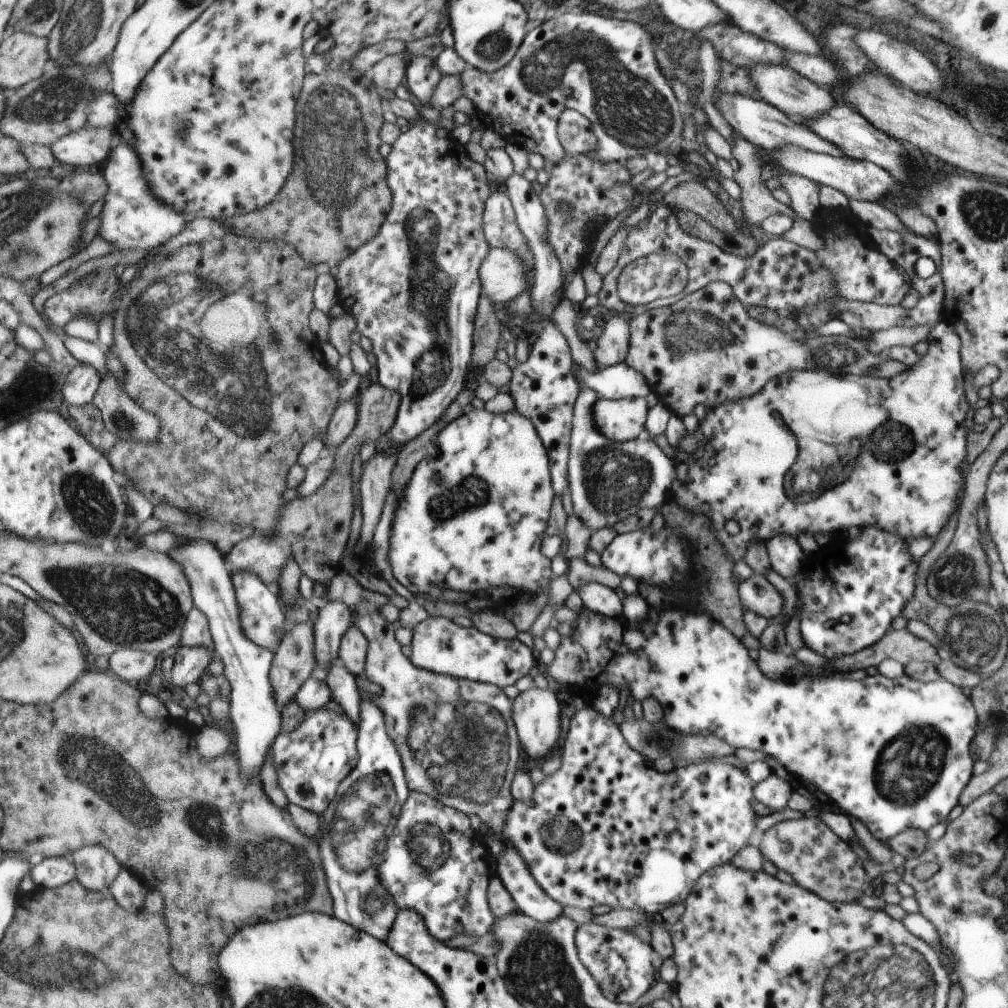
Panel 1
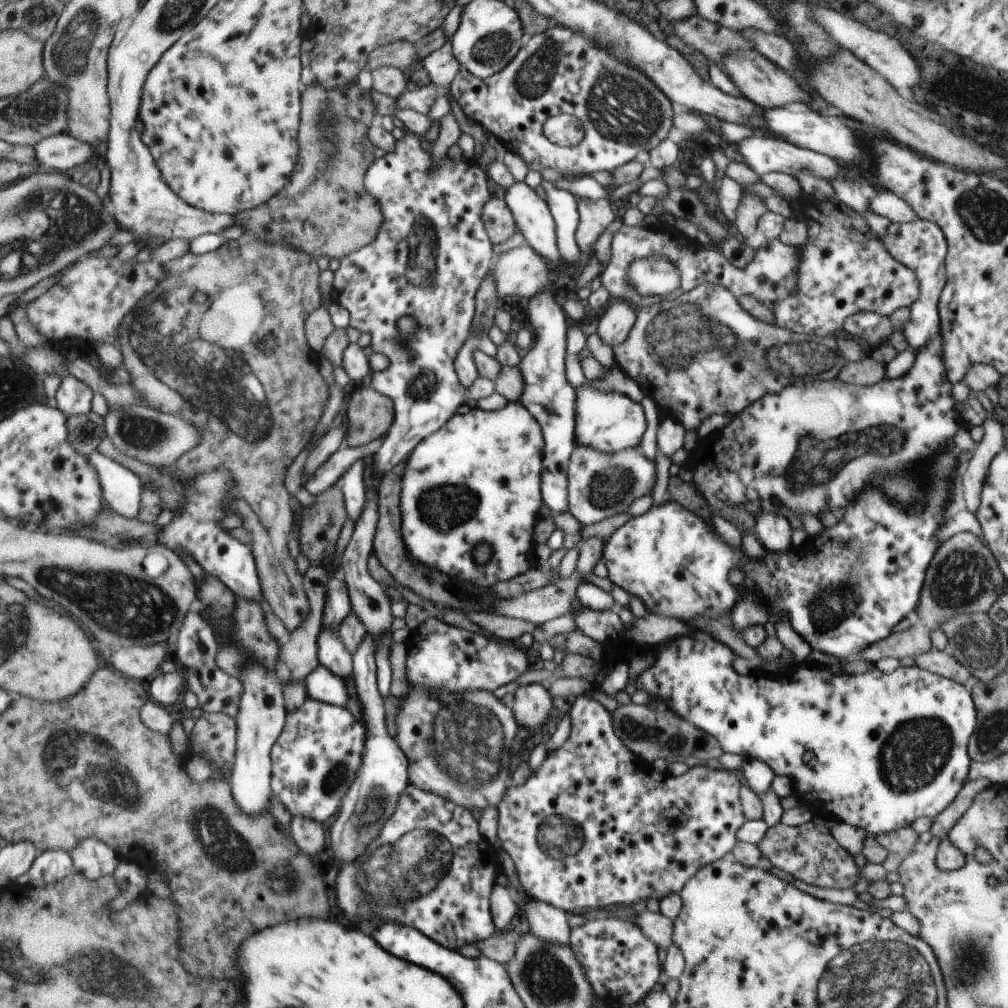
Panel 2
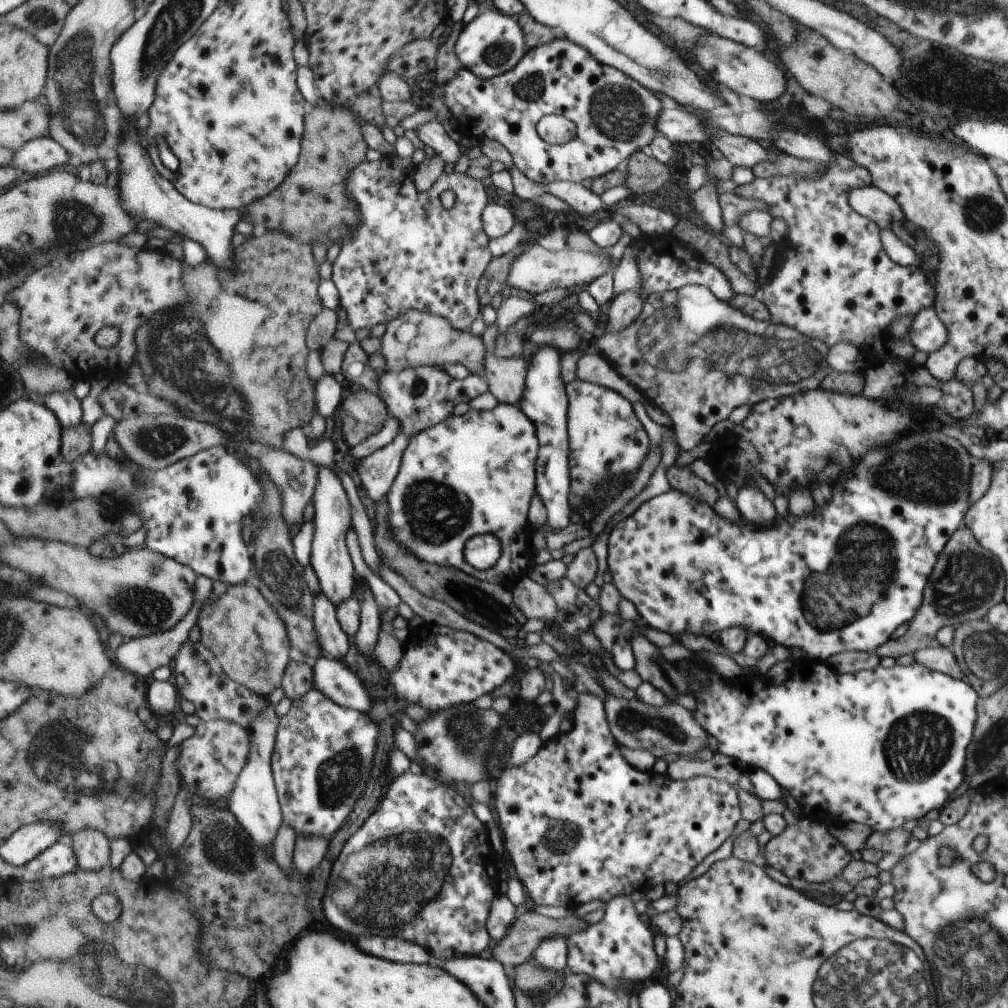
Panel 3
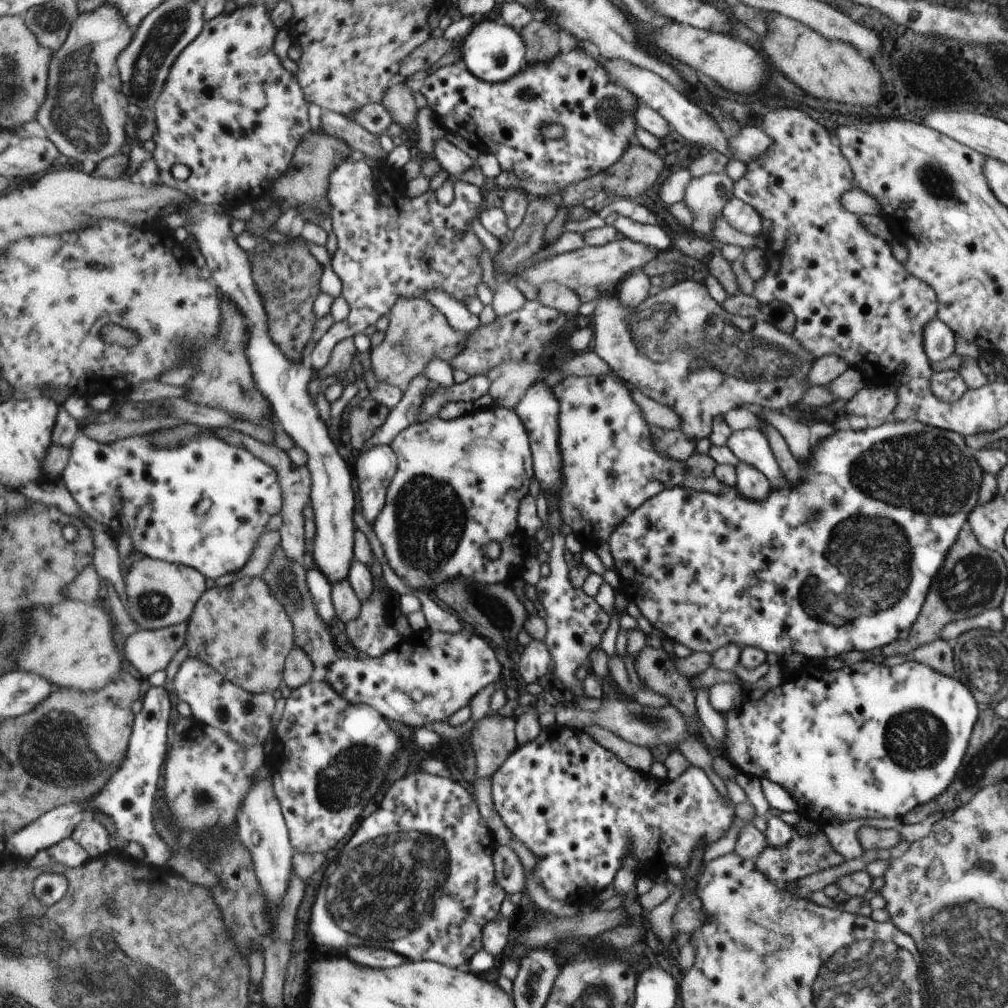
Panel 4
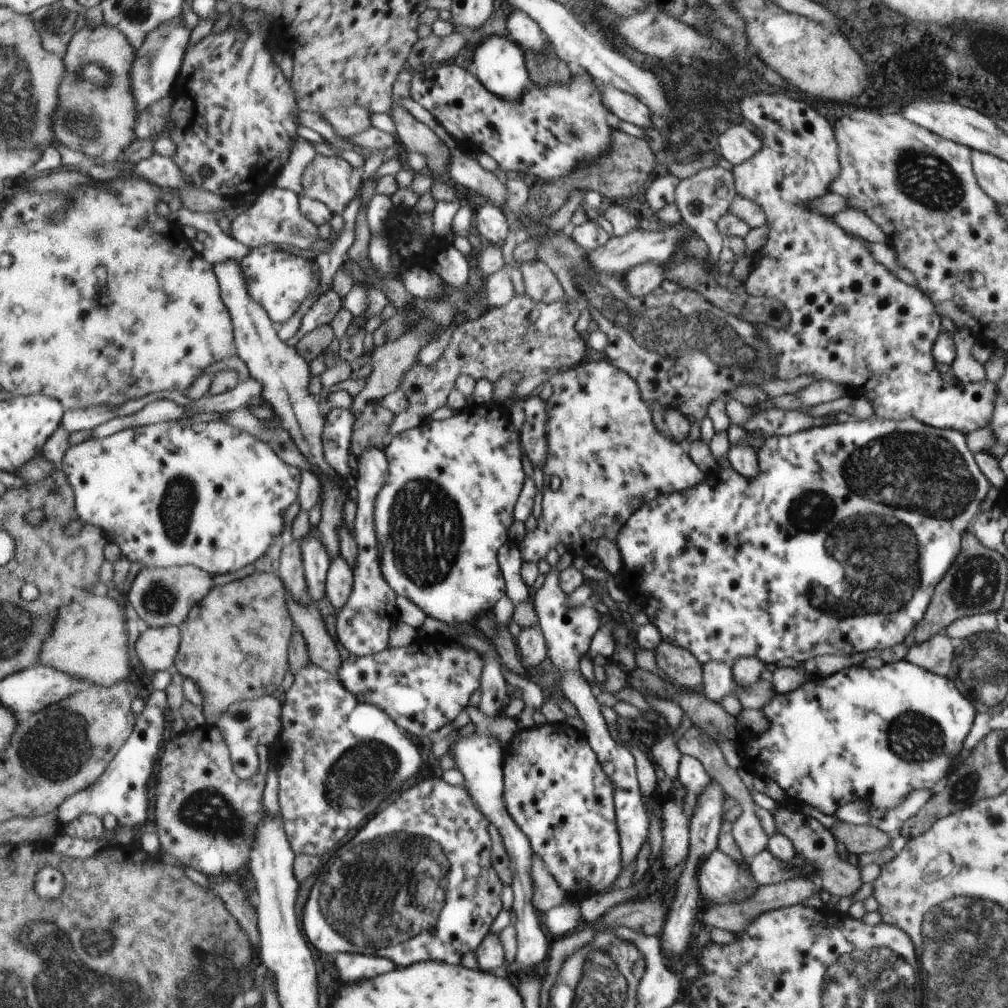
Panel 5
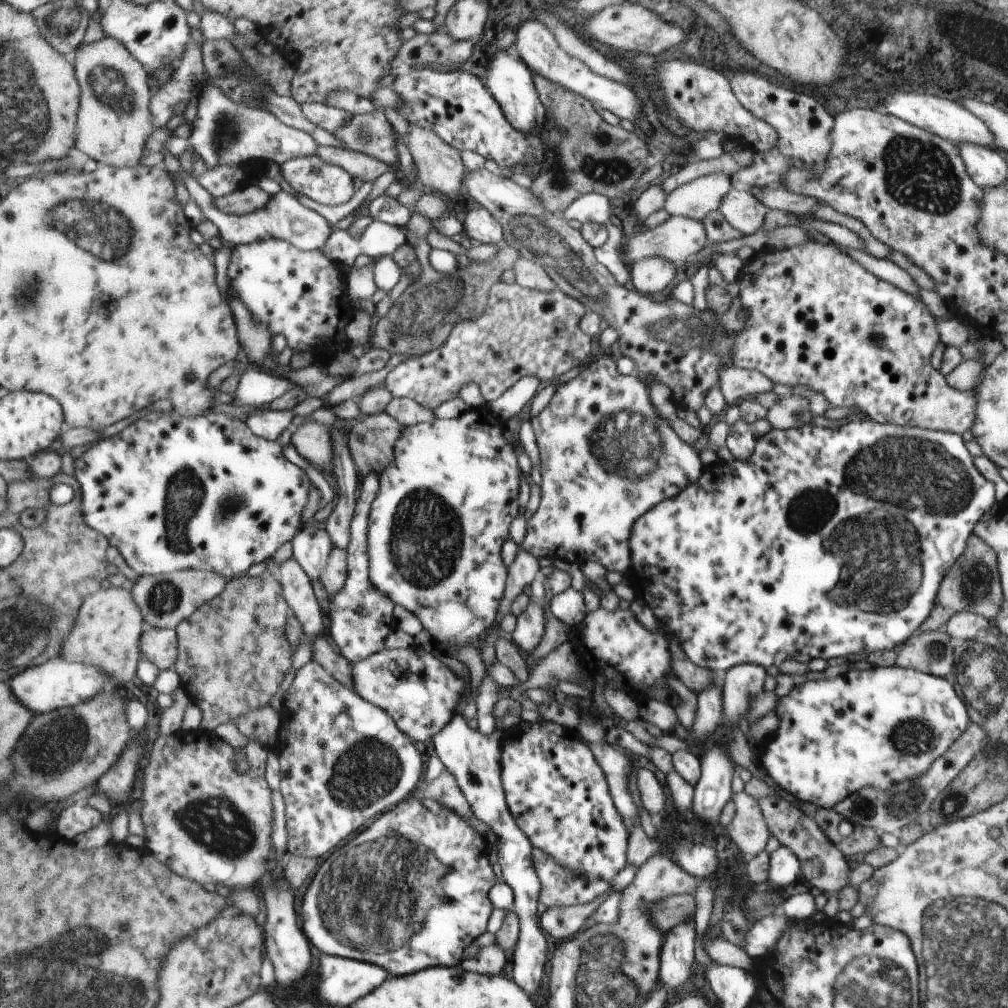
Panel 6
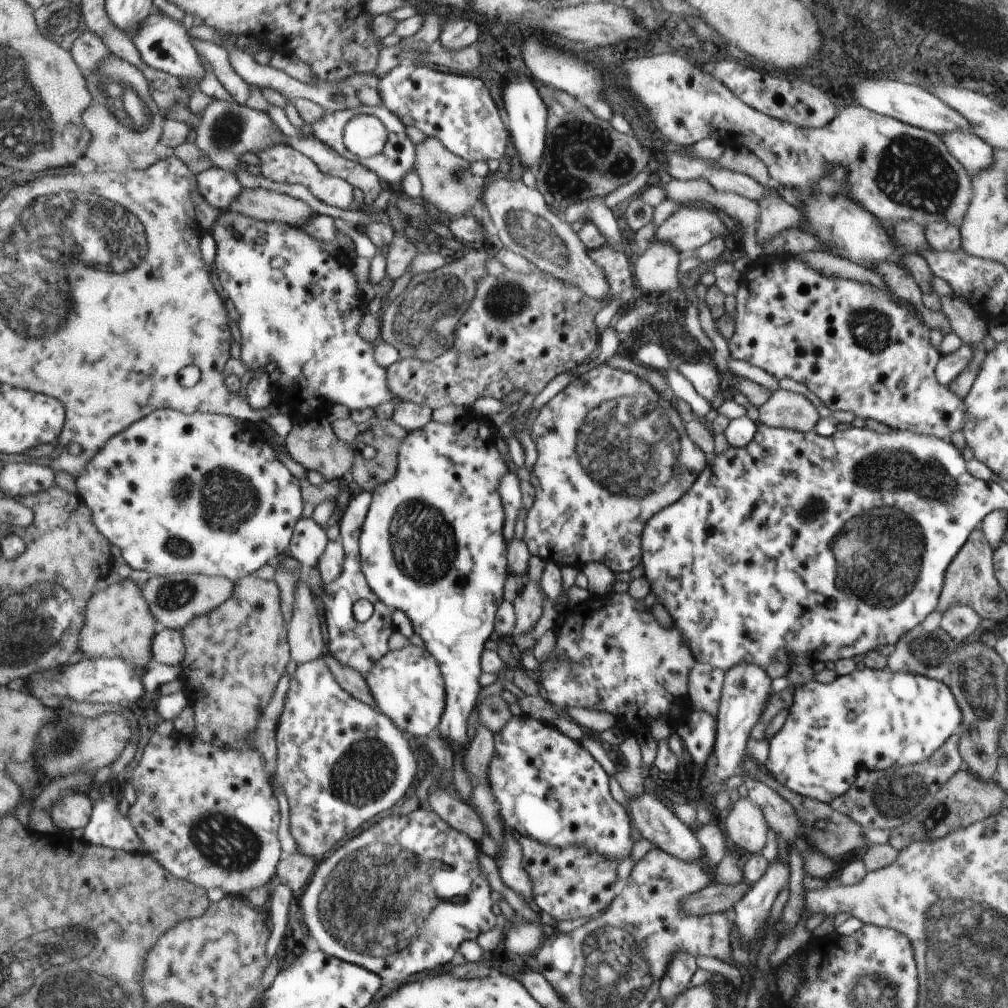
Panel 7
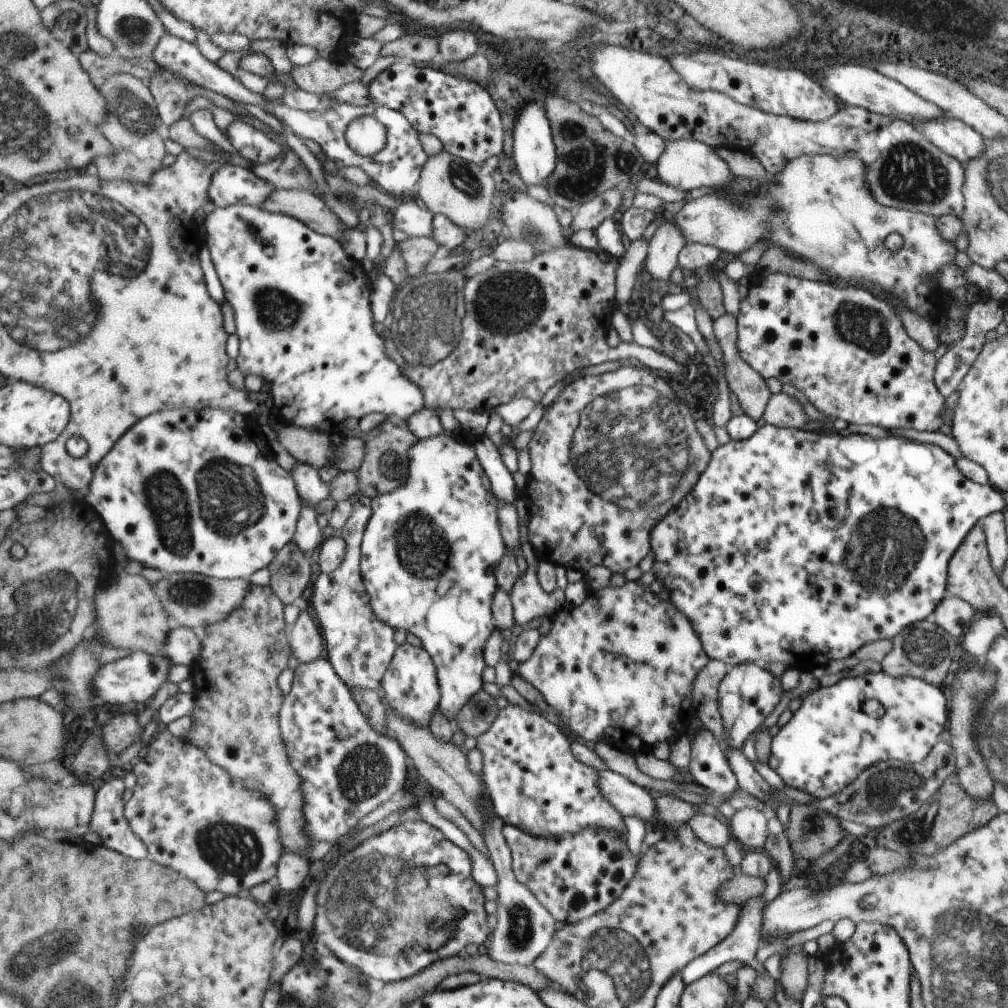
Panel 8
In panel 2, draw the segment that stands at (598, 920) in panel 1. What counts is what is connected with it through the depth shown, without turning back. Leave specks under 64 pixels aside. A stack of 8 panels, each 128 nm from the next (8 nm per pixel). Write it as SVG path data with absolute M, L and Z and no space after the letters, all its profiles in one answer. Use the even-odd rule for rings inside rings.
M648 909L636 915L634 924L649 938L658 948L668 950L672 944L671 934L673 920L662 913L651 912Z

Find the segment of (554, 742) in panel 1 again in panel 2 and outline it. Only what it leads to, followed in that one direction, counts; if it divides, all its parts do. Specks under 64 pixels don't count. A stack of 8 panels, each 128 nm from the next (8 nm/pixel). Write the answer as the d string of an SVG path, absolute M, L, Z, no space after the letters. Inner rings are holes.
M540 684L521 686L514 693L513 715L520 728L540 728L552 708L552 698Z

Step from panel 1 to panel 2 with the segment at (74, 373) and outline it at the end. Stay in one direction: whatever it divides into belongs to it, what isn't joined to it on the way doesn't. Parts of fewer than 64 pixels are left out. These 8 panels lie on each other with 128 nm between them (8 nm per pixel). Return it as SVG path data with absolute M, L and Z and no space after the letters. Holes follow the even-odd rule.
M74 375L64 378L56 400L68 417L72 415L87 415L93 411L95 388L87 382L81 381Z

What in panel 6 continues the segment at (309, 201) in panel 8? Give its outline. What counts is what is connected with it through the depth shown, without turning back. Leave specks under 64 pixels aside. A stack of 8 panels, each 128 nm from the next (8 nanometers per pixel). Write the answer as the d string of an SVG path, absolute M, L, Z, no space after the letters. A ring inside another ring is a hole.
M256 185L217 198L215 203L226 214L245 215L264 208L272 197L266 190Z

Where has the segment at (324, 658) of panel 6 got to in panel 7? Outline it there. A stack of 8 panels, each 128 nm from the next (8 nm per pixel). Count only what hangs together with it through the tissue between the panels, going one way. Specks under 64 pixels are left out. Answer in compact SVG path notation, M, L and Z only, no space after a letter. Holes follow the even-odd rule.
M332 654L326 655L324 658L326 658L327 663L331 666L335 677L339 679L342 686L348 692L356 695L356 698L359 699L360 702L368 703L368 706L377 708L375 698L372 696L371 690L363 675L354 667L349 667L347 664L339 661L336 657L332 656Z

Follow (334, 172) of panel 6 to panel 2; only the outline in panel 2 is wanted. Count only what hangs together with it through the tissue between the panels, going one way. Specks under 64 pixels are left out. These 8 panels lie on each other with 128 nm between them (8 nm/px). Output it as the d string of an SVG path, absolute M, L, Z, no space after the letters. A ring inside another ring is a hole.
M406 133L395 141L395 147L392 152L386 153L381 158L377 158L367 170L364 177L364 184L367 191L376 197L379 202L380 208L383 211L383 224L380 225L379 233L376 235L375 241L359 248L355 253L349 254L341 260L340 268L335 272L335 285L336 294L335 298L340 305L350 311L351 321L350 325L355 327L360 332L368 332L371 334L371 348L374 353L379 352L388 357L388 367L382 371L374 371L372 374L372 380L367 383L374 390L379 391L380 394L389 396L395 406L395 424L392 425L390 430L387 430L387 434L383 439L383 446L371 457L373 463L368 465L369 476L375 479L379 479L382 476L386 476L388 472L396 468L400 464L406 462L407 458L414 452L416 446L420 441L423 441L427 436L435 433L438 429L442 429L448 421L451 420L454 413L460 408L460 406L468 403L477 402L480 399L488 398L495 393L495 382L493 380L478 377L474 384L468 389L464 387L458 375L456 375L456 369L454 369L454 359L458 354L460 348L471 333L474 323L474 298L480 283L488 276L490 270L490 259L494 256L492 252L492 245L490 235L487 233L487 228L484 228L482 206L486 206L488 198L490 198L490 192L488 192L488 178L484 174L484 170L480 170L478 164L468 164L468 160L461 159L458 161L451 161L447 156L444 158L440 167L433 167L433 158L430 156L430 152L422 150L420 146L420 140L416 138L414 133ZM402 317L412 317L417 322L417 329L409 336L403 339L399 328L397 327L398 321Z

